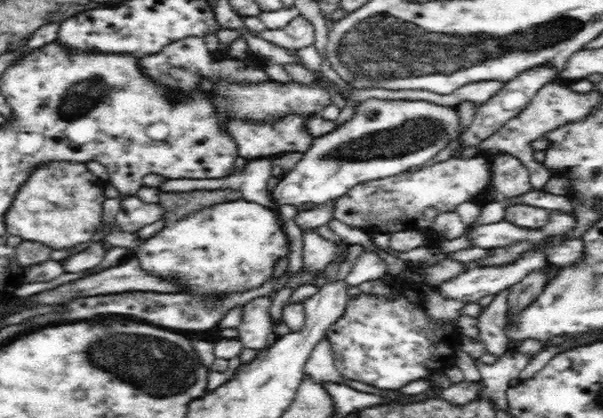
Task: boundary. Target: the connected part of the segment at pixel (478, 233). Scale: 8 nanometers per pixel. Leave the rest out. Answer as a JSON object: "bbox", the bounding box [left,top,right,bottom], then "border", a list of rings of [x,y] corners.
{"bbox":[470,220,532,249],"border":[[[503,220],[495,224],[476,226],[470,230],[470,236],[474,246],[497,249],[531,240],[530,232],[532,230],[522,229],[522,226]]]}

